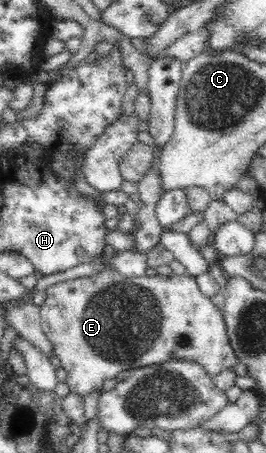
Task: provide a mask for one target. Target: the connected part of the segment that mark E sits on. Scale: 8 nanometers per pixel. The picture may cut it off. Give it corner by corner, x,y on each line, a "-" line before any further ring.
105,267
94,275
86,277
78,277
74,279
60,281
45,288
44,303
40,308
41,326
50,342
52,342
54,353
62,362
62,368
68,373
67,386
71,393
80,394
82,397
94,390
102,390
104,382
110,379
116,379
118,374
124,371
132,371
136,368
145,368
150,365
160,365
171,361
186,361
188,363
197,363
202,366
202,369
208,373
208,377
212,378
225,372
232,370
238,363
238,359
234,357
234,351
230,348
228,343
228,336
226,335
226,326
223,320
223,315
207,296
202,294
202,291
197,285
197,280
192,275
174,275
164,277
162,275
156,276
140,276
124,278
120,271
116,271
114,267

